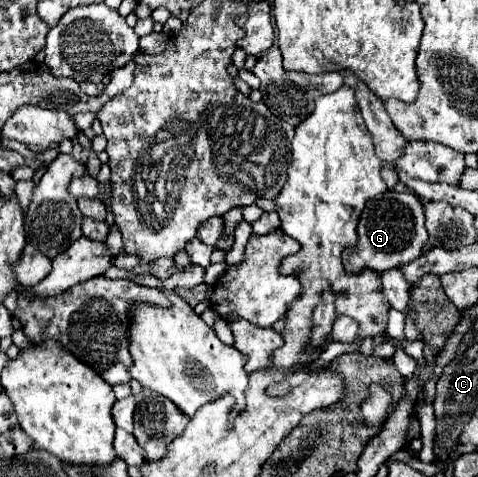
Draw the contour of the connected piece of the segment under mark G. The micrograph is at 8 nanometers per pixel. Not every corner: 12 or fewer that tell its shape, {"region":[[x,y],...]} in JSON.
{"region":[[415,193],[367,201],[347,273],[387,271],[427,241]]}

